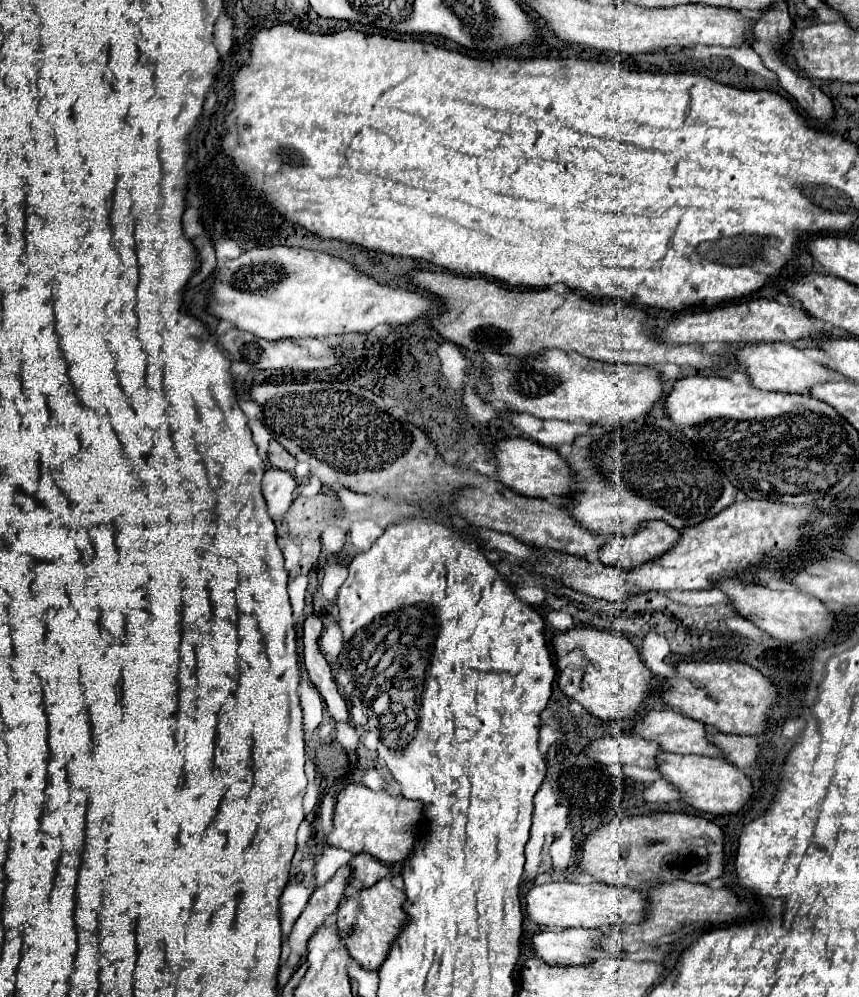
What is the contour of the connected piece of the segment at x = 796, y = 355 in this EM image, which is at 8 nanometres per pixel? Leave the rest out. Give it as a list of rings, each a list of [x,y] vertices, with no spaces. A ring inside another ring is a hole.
[[[758,343],[758,345],[746,345],[736,351],[736,363],[744,369],[744,373],[750,377],[750,383],[764,391],[790,391],[790,393],[806,393],[812,385],[824,383],[824,381],[836,381],[838,375],[834,375],[830,369],[824,369],[824,365],[806,359],[806,355],[798,349],[794,349],[788,343]]]

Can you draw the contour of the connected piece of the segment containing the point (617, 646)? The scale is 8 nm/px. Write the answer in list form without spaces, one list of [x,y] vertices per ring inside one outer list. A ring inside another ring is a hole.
[[[572,627],[568,631],[554,633],[552,645],[560,671],[560,691],[578,701],[594,717],[604,721],[628,719],[644,705],[654,675],[640,661],[636,647],[628,639],[590,627]]]

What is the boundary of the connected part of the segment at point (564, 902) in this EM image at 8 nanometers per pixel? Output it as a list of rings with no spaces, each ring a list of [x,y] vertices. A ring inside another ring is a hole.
[[[546,883],[546,885],[532,885],[526,893],[526,913],[528,919],[536,925],[546,927],[586,927],[586,929],[600,929],[600,925],[612,925],[616,921],[620,923],[632,923],[640,921],[640,913],[644,913],[644,901],[640,901],[640,891],[634,889],[612,889],[610,885],[596,885],[596,883]]]

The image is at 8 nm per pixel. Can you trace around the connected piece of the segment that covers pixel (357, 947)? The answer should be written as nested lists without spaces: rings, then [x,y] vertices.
[[[384,877],[376,885],[358,891],[354,897],[346,897],[344,903],[338,907],[336,925],[340,929],[340,939],[346,945],[350,957],[356,959],[362,967],[376,971],[386,959],[392,941],[406,923],[406,913],[402,909],[402,903],[404,903],[404,891],[396,889],[390,877]]]

